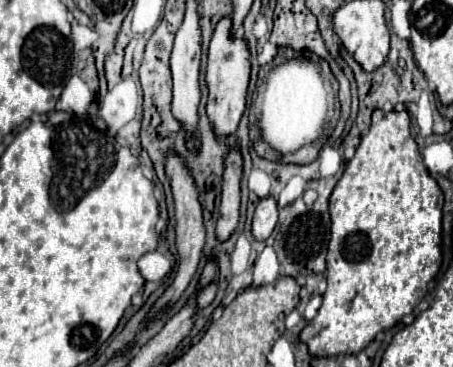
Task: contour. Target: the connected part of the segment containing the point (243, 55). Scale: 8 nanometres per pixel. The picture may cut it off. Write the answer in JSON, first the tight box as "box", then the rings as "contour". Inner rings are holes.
{"box":[207,17,249,139],"contour":[[[225,17],[217,23],[217,29],[213,33],[211,45],[209,45],[209,63],[207,63],[207,87],[209,87],[209,99],[207,99],[207,117],[213,125],[217,139],[227,139],[237,131],[239,119],[245,111],[245,97],[247,97],[247,83],[249,83],[249,51],[247,43],[243,39],[231,39],[231,19]]]}

